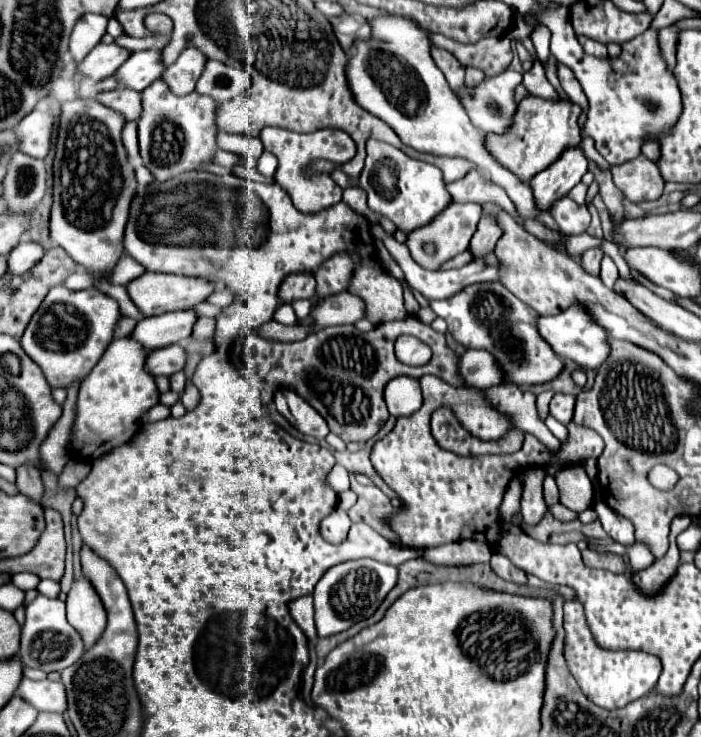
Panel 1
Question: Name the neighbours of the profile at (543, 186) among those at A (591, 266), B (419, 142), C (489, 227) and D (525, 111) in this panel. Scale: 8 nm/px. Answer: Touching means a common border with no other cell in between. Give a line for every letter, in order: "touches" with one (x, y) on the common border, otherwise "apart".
A: apart
B: touches (535, 198)
C: apart
D: touches (554, 160)

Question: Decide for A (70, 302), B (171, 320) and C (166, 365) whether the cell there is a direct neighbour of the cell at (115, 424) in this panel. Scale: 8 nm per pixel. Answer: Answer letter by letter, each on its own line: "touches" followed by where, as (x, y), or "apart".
A: touches (97, 361)
B: touches (140, 342)
C: touches (146, 368)

